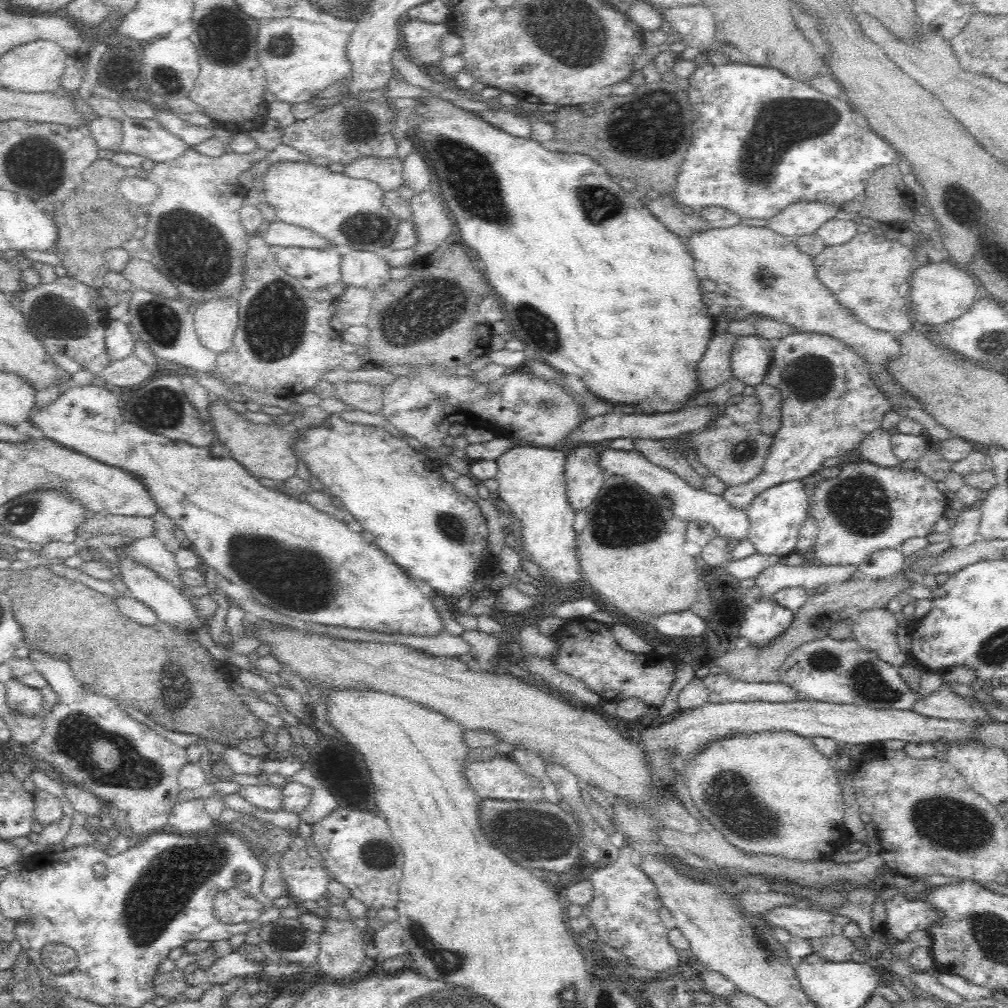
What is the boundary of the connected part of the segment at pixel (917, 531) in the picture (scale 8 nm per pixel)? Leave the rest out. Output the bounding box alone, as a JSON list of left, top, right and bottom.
[809,461,948,565]

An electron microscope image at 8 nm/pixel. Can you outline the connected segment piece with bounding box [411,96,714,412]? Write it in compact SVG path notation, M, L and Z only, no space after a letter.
M438 96L414 97L412 100L415 102L412 109L419 122L411 140L420 148L424 159L432 162L445 208L456 227L454 240L462 240L462 244L473 251L475 259L481 264L488 286L492 287L493 295L502 303L503 316L513 336L525 343L525 348L531 355L534 350L554 370L578 376L592 394L608 402L620 405L639 404L643 412L682 409L688 396L697 392L696 364L700 362L707 344L714 337L712 310L702 302L700 281L694 273L694 257L685 240L668 231L645 206L640 206L638 198L624 192L618 182L612 182L608 172L589 155L552 151L533 139L514 137L490 125L482 119L480 112L452 106L452 102Z

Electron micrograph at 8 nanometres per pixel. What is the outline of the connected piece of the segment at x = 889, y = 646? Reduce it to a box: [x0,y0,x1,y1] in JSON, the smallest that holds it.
[851,608,910,670]

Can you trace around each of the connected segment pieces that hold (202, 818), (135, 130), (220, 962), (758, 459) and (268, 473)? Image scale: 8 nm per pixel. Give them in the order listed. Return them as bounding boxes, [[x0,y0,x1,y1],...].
[[165,798,216,835],[116,118,189,163],[185,951,267,987],[689,425,772,488],[208,400,300,482]]

